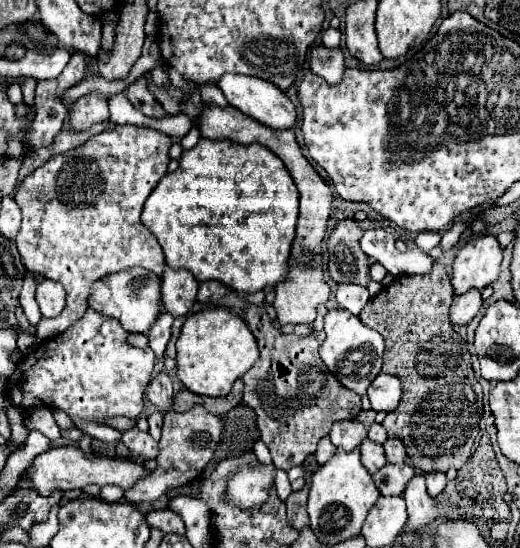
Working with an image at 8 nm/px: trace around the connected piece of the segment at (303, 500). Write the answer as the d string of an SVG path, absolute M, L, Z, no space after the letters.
M307 486L299 492L293 492L287 498L287 520L291 522L293 528L303 530L309 526L309 518L307 518Z

